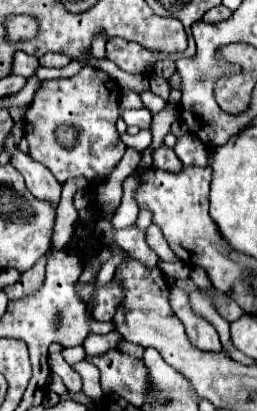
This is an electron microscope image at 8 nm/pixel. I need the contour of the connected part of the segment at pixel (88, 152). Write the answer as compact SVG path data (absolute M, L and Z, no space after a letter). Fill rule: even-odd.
M85 66L71 78L43 80L37 88L27 114L25 114L25 138L29 140L29 154L37 162L45 164L53 176L63 184L73 176L107 176L123 156L123 142L115 128L119 120L119 86L111 78L103 80L101 70ZM59 124L73 124L81 130L75 148L65 150L55 140L55 128Z

